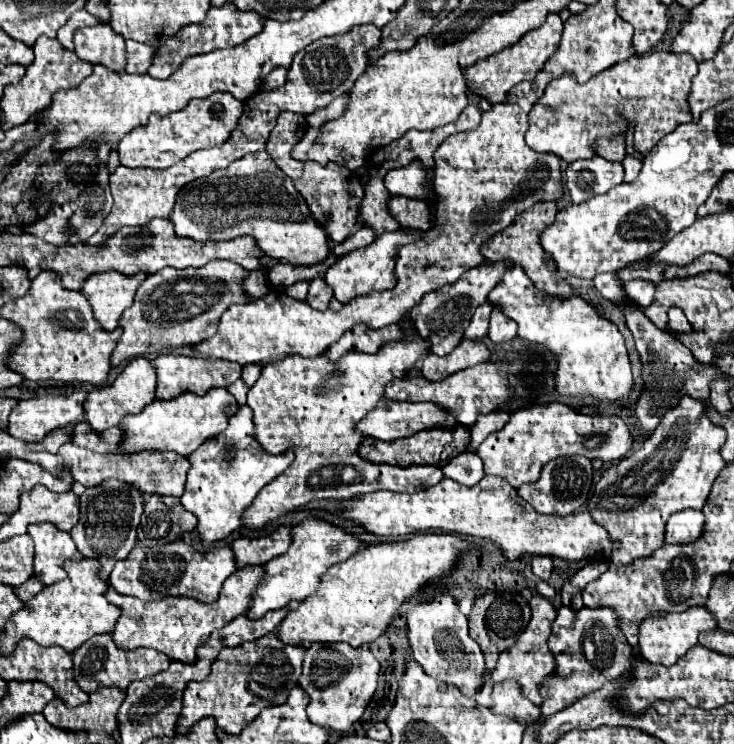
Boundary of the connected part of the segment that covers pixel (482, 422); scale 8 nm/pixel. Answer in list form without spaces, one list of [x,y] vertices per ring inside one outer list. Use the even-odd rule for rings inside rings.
[[[492,411],[490,415],[478,417],[476,423],[470,427],[472,433],[472,441],[470,441],[470,449],[476,451],[476,447],[494,431],[500,431],[502,425],[506,425],[506,419],[510,419],[508,411]]]

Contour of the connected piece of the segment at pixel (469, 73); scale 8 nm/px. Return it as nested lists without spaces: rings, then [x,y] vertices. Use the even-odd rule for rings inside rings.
[[[548,15],[546,23],[534,31],[528,31],[516,45],[490,55],[488,59],[482,59],[478,63],[474,63],[472,67],[468,67],[464,71],[464,79],[466,79],[466,87],[486,99],[488,103],[502,103],[502,99],[508,95],[508,91],[520,83],[520,81],[530,81],[536,77],[536,73],[544,67],[546,59],[550,59],[550,55],[558,49],[558,41],[562,35],[562,21],[558,15]]]

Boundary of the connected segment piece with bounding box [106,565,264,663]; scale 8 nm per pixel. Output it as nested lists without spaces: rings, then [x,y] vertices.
[[[244,567],[234,571],[222,587],[222,593],[216,603],[198,603],[194,599],[186,597],[164,597],[160,601],[140,601],[136,597],[120,595],[112,587],[106,591],[106,599],[120,607],[122,615],[116,623],[116,629],[112,633],[114,643],[120,649],[136,649],[136,647],[152,647],[156,651],[162,651],[168,655],[172,661],[182,661],[182,663],[194,663],[196,659],[196,647],[206,641],[206,637],[228,625],[234,617],[242,615],[250,607],[250,593],[258,585],[264,569],[258,567]]]

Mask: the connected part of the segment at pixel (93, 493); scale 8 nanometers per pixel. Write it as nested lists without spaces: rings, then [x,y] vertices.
[[[108,479],[98,487],[88,487],[80,495],[80,521],[76,523],[74,531],[70,531],[70,535],[84,557],[100,561],[98,577],[104,581],[108,581],[114,563],[126,559],[136,543],[136,527],[144,509],[142,495],[144,493],[140,493],[136,487],[130,487],[118,479]]]

